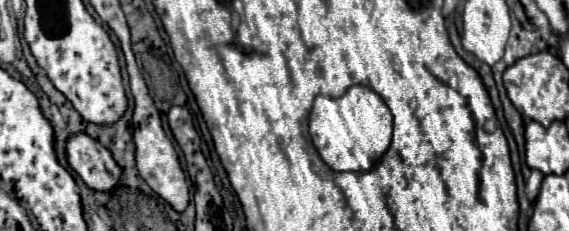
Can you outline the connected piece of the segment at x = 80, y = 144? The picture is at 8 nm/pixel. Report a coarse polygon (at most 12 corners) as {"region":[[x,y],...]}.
{"region":[[84,132],[66,140],[66,160],[92,190],[112,190],[120,166]]}

